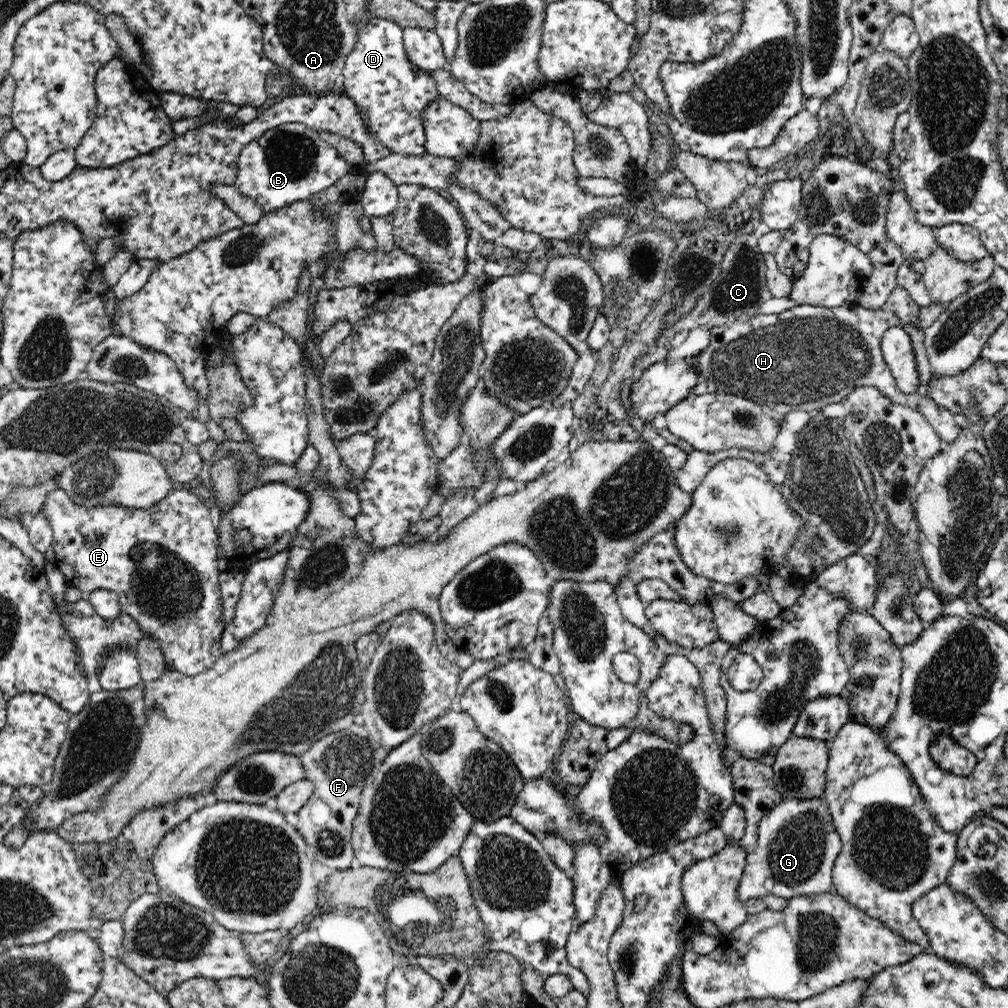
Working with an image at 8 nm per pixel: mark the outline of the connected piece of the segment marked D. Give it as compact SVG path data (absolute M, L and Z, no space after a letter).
M373 17L367 22L368 26L358 36L356 46L347 54L341 81L344 93L347 94L361 110L369 122L370 132L389 148L392 153L406 156L423 156L427 152L426 137L422 127L422 110L434 102L434 98L441 96L437 89L437 82L432 75L424 73L414 66L412 61L406 60L404 50L403 29L396 23Z

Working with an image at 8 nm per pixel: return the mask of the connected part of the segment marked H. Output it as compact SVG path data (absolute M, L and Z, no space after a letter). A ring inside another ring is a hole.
M802 305L746 320L708 324L706 328L710 330L710 344L704 352L692 356L690 363L699 379L712 380L718 394L727 393L755 401L770 417L797 410L810 412L842 402L856 388L872 386L892 403L922 414L942 441L952 444L962 434L954 416L928 397L932 368L924 344L925 330L903 323L884 307L841 306L827 309ZM886 331L901 331L912 342L918 388L911 394L899 390L882 358L881 340Z

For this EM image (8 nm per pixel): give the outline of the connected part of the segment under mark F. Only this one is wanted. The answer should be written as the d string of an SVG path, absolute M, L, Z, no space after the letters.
M352 724L346 730L327 734L314 742L300 757L306 769L306 779L314 783L315 789L308 802L297 812L296 828L305 842L314 848L318 862L334 871L350 869L356 865L351 834L359 811L361 792L370 786L374 778L374 770L378 770L378 766L374 766L374 746L370 745L367 729L364 725Z

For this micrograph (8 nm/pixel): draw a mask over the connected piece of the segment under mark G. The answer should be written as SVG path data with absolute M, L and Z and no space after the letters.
M824 798L782 799L758 824L758 840L754 854L746 858L746 865L738 886L738 897L744 902L752 898L766 898L769 895L780 896L784 900L801 895L833 892L833 870L842 846Z

